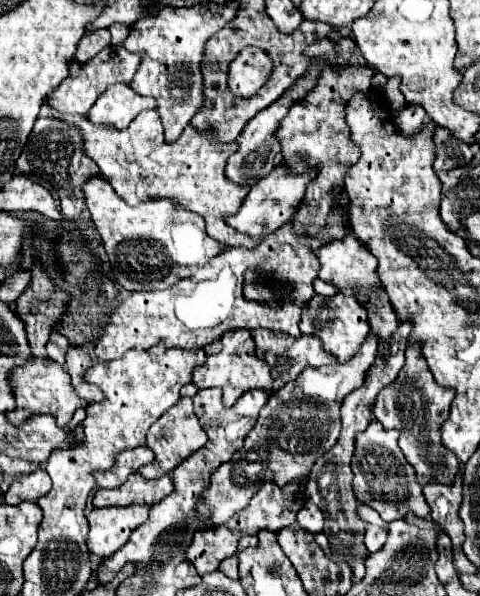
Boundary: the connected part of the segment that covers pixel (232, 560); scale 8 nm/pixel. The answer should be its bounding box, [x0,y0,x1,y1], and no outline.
[220,554,238,580]

